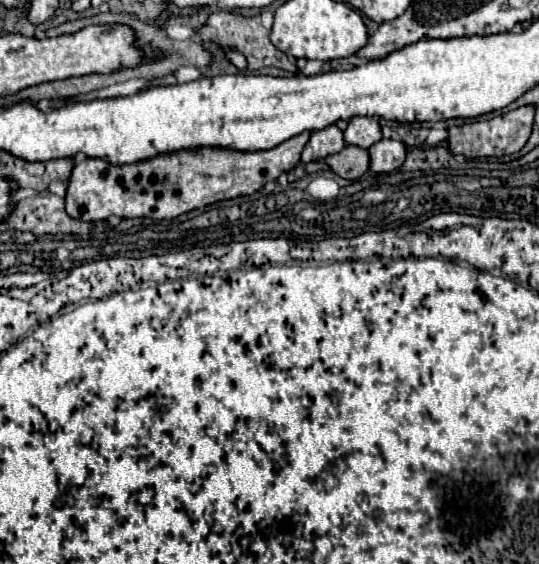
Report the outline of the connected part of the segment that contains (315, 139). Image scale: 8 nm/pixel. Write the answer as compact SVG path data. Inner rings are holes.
M330 125L328 129L320 129L310 135L310 141L306 143L306 147L302 151L302 163L320 161L326 155L342 151L344 147L346 147L346 143L344 143L342 131L336 125Z

